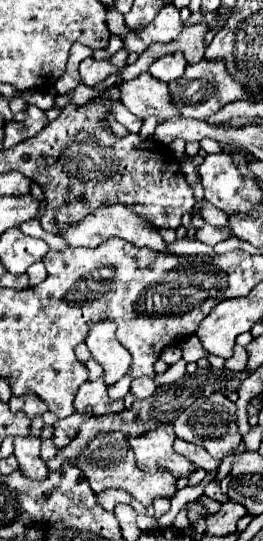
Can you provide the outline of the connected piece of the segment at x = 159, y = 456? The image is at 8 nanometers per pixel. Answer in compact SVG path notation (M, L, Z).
M172 424L156 428L154 432L148 432L146 436L138 436L130 440L130 448L134 450L136 466L144 472L156 472L160 468L168 470L176 478L190 476L196 472L196 466L190 464L184 456L178 456L172 448L174 442L174 430Z

